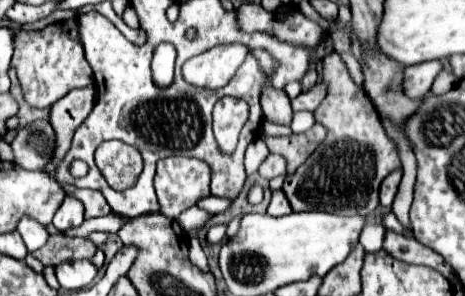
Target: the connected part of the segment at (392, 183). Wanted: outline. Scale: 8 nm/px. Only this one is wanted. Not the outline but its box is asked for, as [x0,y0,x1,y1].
[379,169,403,207]

